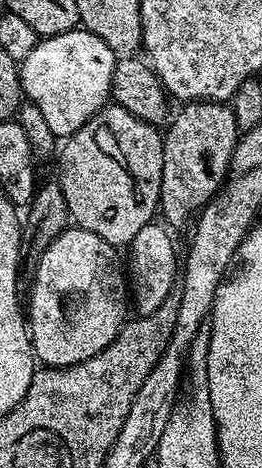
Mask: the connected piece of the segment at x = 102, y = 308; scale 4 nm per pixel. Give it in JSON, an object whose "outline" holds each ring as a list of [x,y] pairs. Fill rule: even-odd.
{"outline":[[[73,224],[69,229],[64,230],[59,237],[51,240],[51,244],[47,248],[47,252],[43,252],[43,256],[39,260],[37,270],[31,275],[33,282],[33,291],[29,294],[29,302],[27,298],[27,325],[29,327],[29,341],[33,344],[33,352],[36,361],[42,367],[51,366],[74,366],[83,360],[91,360],[91,356],[95,356],[99,352],[103,352],[103,348],[107,348],[107,344],[111,344],[115,340],[115,336],[120,332],[121,327],[127,321],[127,315],[131,310],[131,294],[127,289],[127,270],[123,265],[123,258],[119,255],[118,247],[107,244],[107,240],[103,240],[99,236],[95,236],[95,232],[87,232],[82,226]]]}

